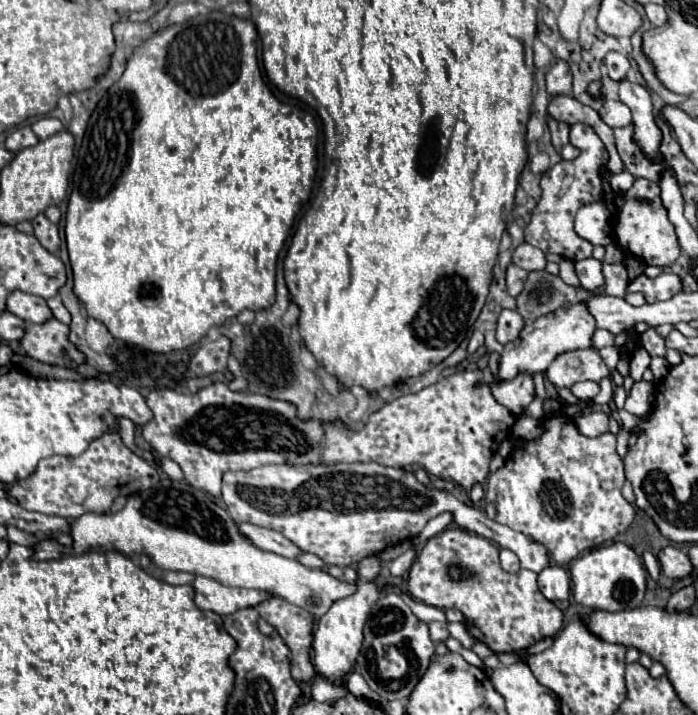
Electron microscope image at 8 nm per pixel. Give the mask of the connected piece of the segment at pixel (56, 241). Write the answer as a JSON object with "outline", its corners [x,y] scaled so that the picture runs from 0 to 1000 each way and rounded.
{"outline":[[[53,301],[47,306],[47,317],[50,317],[50,331],[56,334],[56,340],[73,351],[82,354],[87,345],[87,334],[85,334],[85,320],[82,315],[76,315],[64,301]]]}

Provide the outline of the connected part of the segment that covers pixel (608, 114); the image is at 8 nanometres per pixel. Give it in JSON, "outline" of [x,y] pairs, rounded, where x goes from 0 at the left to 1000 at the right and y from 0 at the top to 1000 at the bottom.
{"outline":[[[867,138],[867,141],[864,141],[864,150],[858,152],[858,164],[861,164],[875,180],[904,175],[901,150],[893,147],[890,141],[872,141],[872,138]]]}

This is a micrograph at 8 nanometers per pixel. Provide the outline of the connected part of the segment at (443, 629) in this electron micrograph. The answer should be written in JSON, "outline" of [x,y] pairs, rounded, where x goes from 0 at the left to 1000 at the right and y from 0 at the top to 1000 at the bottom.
{"outline":[[[617,869],[612,871],[615,874],[615,891],[620,899],[629,899],[635,894],[643,891],[643,883],[640,883],[640,871],[629,871],[629,869]]]}

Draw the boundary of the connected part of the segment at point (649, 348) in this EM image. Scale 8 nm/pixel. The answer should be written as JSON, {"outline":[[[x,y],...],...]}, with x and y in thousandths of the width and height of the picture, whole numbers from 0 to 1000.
{"outline":[[[938,460],[921,463],[921,466],[913,471],[913,477],[915,477],[918,485],[924,485],[924,491],[927,491],[933,499],[953,499],[953,494],[956,494],[953,474],[950,474]]]}

